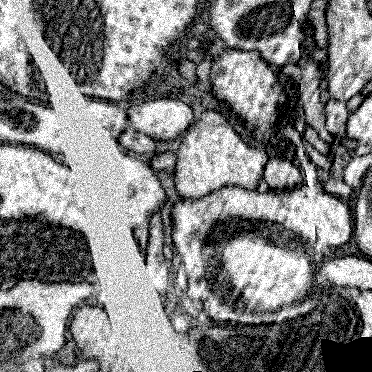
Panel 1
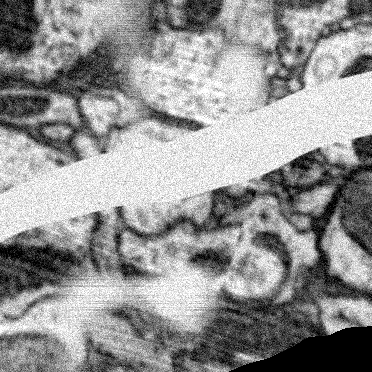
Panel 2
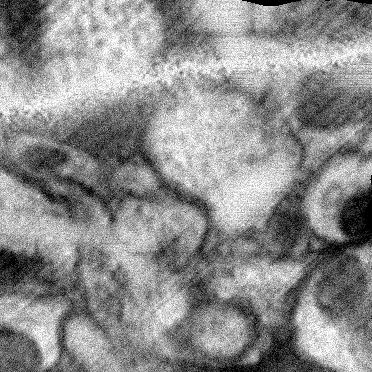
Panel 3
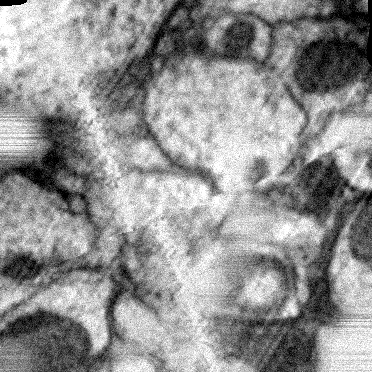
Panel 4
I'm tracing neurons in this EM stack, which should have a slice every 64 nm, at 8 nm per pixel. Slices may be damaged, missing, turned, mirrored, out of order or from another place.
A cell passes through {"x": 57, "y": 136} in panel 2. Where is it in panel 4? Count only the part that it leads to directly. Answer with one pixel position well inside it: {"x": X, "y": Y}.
{"x": 71, "y": 183}

